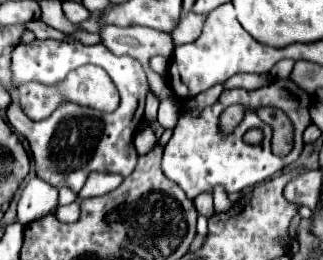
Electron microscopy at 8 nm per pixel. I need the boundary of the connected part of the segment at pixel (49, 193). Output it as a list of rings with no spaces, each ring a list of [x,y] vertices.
[[[31,176],[25,180],[25,186],[19,196],[17,222],[21,222],[25,226],[25,224],[53,212],[55,206],[57,206],[57,190],[51,184],[43,182],[41,178]]]

